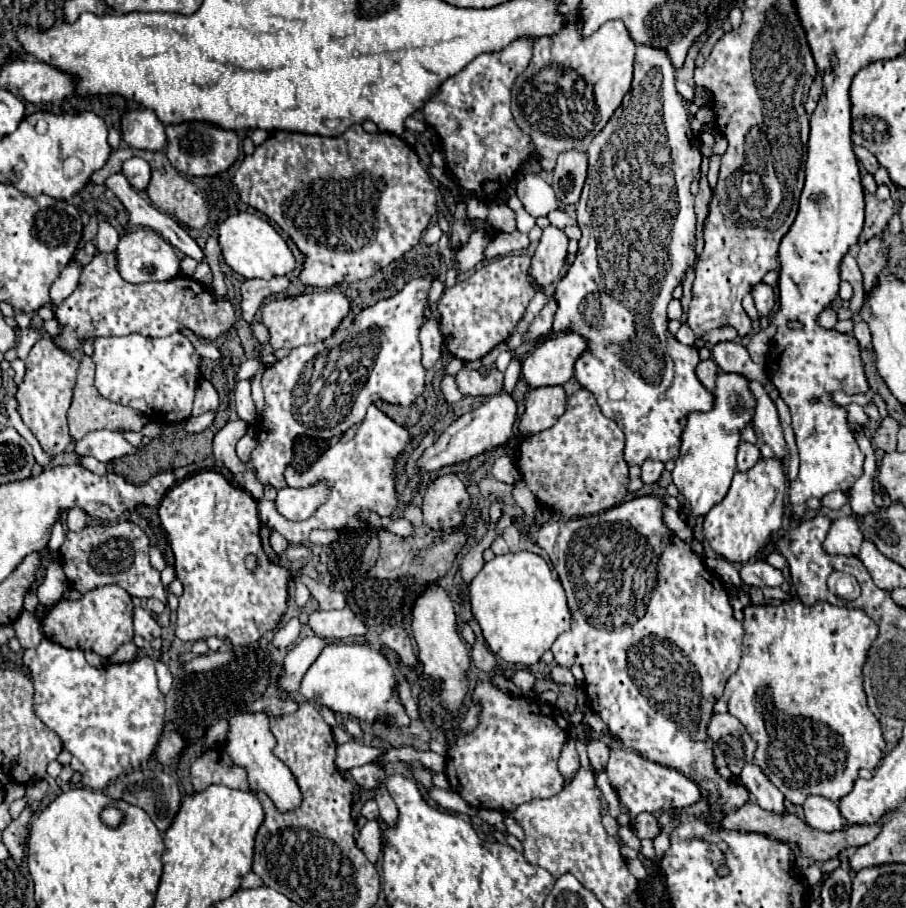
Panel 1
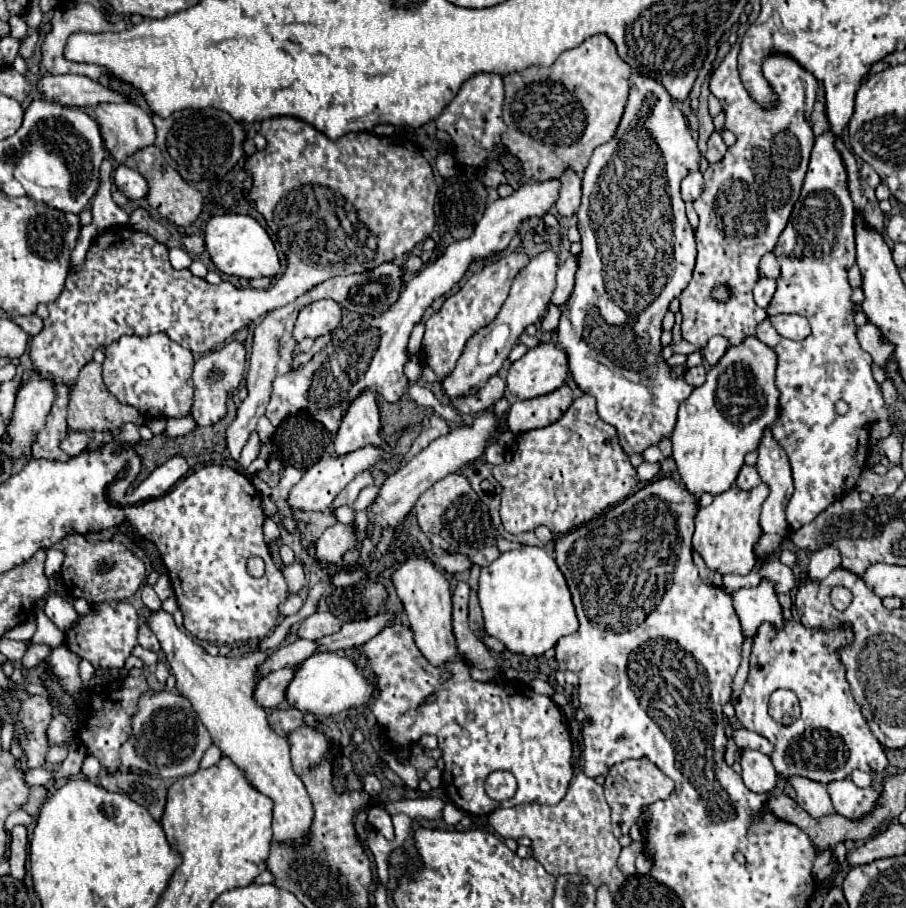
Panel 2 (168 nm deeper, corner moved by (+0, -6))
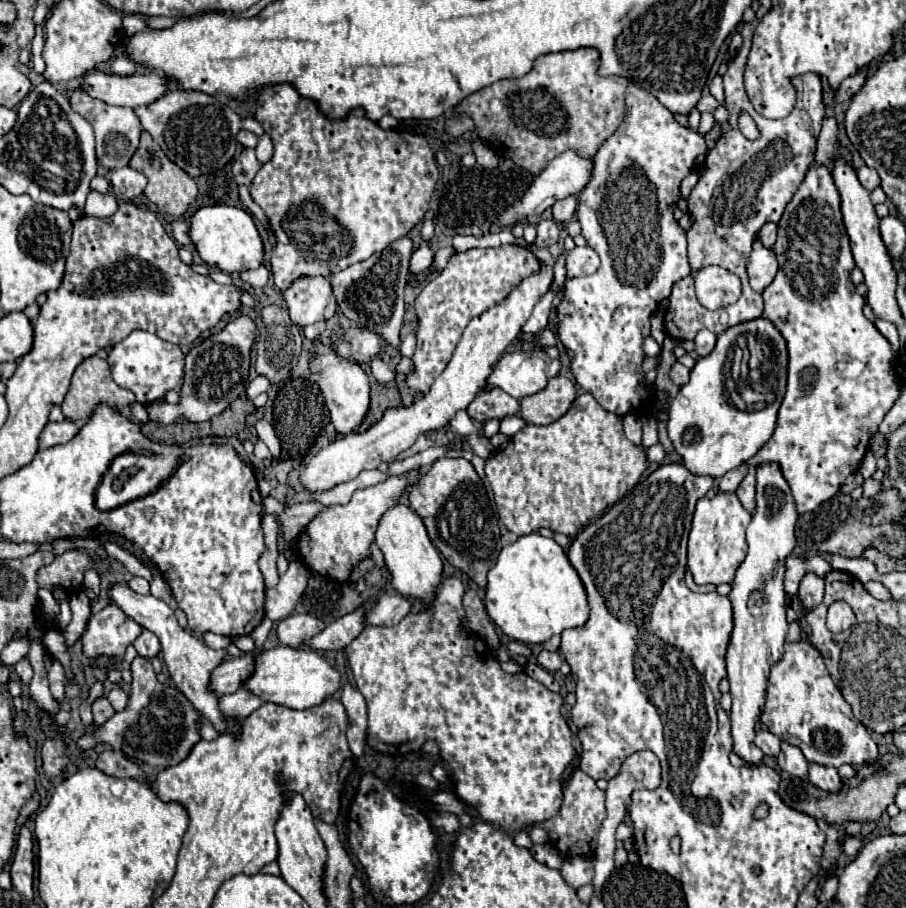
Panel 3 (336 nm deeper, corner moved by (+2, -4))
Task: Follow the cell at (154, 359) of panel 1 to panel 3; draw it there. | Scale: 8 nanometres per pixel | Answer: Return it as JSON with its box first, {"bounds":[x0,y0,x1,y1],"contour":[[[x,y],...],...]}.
{"bounds":[107,331,185,407],"contour":[[[133,331],[109,351],[107,363],[111,367],[113,379],[121,387],[127,387],[129,391],[133,391],[137,403],[147,407],[153,401],[163,399],[165,391],[181,387],[183,359],[185,359],[185,355],[175,343],[163,341],[149,331]]]}

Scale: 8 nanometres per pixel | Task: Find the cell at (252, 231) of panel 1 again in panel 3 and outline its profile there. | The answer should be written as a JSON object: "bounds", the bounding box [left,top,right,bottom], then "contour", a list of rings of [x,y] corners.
{"bounds":[189,205,263,273],"contour":[[[211,205],[201,207],[193,213],[189,225],[189,237],[195,243],[201,259],[209,267],[217,267],[225,273],[241,273],[247,269],[257,269],[263,261],[263,243],[251,215],[239,207],[229,205]]]}

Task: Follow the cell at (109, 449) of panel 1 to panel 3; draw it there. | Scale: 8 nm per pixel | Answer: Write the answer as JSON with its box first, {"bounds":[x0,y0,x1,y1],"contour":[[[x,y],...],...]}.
{"bounds":[39,419,77,449],"contour":[[[69,419],[61,421],[61,423],[47,423],[41,437],[39,437],[39,449],[49,449],[53,445],[61,445],[61,443],[67,443],[75,437],[77,433],[77,425]]]}

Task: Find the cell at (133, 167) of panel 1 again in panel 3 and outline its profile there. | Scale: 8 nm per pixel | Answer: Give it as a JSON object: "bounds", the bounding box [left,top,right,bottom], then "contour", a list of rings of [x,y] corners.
{"bounds":[111,167,147,201],"contour":[[[131,167],[111,171],[111,191],[121,201],[131,201],[139,197],[147,185],[147,177]]]}

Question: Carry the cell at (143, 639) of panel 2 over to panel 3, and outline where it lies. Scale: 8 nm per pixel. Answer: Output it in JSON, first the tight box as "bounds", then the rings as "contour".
{"bounds":[133,629,161,657],"contour":[[[147,629],[137,637],[137,641],[133,643],[133,647],[135,647],[137,653],[143,655],[143,657],[155,657],[155,655],[161,651],[161,643],[159,643],[157,635],[153,635],[153,633],[147,631]]]}

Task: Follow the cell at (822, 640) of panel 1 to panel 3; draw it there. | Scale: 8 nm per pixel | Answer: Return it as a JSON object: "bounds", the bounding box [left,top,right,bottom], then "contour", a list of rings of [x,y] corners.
{"bounds":[761,641,877,767],"contour":[[[807,641],[785,643],[785,655],[777,665],[773,665],[769,675],[761,723],[781,739],[799,745],[807,761],[833,767],[843,763],[861,767],[877,759],[877,743],[867,733],[865,725],[853,717],[851,707],[829,677],[821,653],[817,653],[817,649]]]}

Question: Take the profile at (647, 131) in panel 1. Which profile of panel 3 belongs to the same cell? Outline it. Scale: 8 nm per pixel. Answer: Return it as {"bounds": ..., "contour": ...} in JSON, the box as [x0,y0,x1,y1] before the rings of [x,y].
{"bounds":[557,83,741,415],"contour":[[[629,83],[627,91],[625,91],[625,119],[623,123],[619,125],[619,129],[613,133],[613,137],[609,137],[597,151],[597,155],[593,157],[595,161],[595,167],[593,167],[593,177],[589,181],[589,185],[581,191],[581,195],[577,197],[579,205],[577,205],[577,219],[583,227],[581,235],[587,239],[587,245],[591,249],[597,251],[597,255],[601,257],[601,267],[597,269],[597,273],[593,275],[583,275],[583,277],[573,277],[573,279],[565,279],[565,285],[563,285],[563,303],[559,303],[557,307],[557,317],[559,317],[559,339],[563,343],[563,347],[567,351],[573,353],[573,361],[571,361],[571,371],[575,375],[575,381],[589,393],[593,393],[593,397],[599,401],[599,405],[611,413],[617,413],[617,415],[627,415],[629,411],[643,411],[647,413],[647,409],[653,407],[653,401],[651,399],[653,395],[647,393],[647,387],[645,387],[645,379],[643,379],[643,373],[641,373],[641,363],[645,359],[643,355],[643,349],[641,349],[641,343],[643,339],[649,335],[649,323],[651,323],[651,315],[653,311],[657,309],[657,303],[665,297],[669,297],[671,289],[673,289],[673,281],[679,281],[681,277],[693,277],[695,279],[695,289],[697,289],[697,299],[703,307],[709,307],[709,309],[723,309],[731,303],[737,301],[737,297],[741,297],[741,281],[737,275],[733,275],[731,271],[723,269],[723,267],[711,265],[703,267],[701,273],[695,273],[687,261],[687,241],[685,241],[685,231],[679,227],[679,223],[673,219],[673,211],[669,209],[671,203],[677,203],[679,201],[679,185],[681,181],[691,173],[693,165],[695,165],[695,157],[705,153],[707,151],[707,145],[705,145],[705,139],[689,129],[689,127],[681,127],[675,119],[673,119],[673,113],[669,109],[665,109],[651,93],[639,89],[637,85]]]}

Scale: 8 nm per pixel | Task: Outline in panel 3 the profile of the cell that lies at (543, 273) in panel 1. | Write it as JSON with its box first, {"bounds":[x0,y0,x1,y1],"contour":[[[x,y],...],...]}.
{"bounds":[301,265,553,493],"contour":[[[541,265],[541,269],[537,273],[533,273],[533,277],[527,277],[525,281],[521,281],[521,285],[517,285],[517,289],[513,289],[501,305],[471,319],[449,365],[435,379],[429,393],[423,395],[421,399],[413,401],[409,407],[387,409],[383,413],[383,417],[375,425],[371,425],[367,431],[349,433],[345,437],[339,437],[335,443],[329,443],[303,469],[303,473],[301,473],[303,487],[311,493],[327,491],[339,483],[355,479],[365,469],[377,469],[381,463],[395,461],[395,457],[401,451],[409,449],[421,433],[447,427],[451,417],[457,411],[467,409],[467,405],[475,399],[477,391],[483,389],[485,377],[491,373],[495,361],[517,339],[517,335],[523,329],[525,321],[529,319],[535,303],[539,301],[539,297],[543,293],[547,293],[551,281],[553,281],[553,267]]]}

